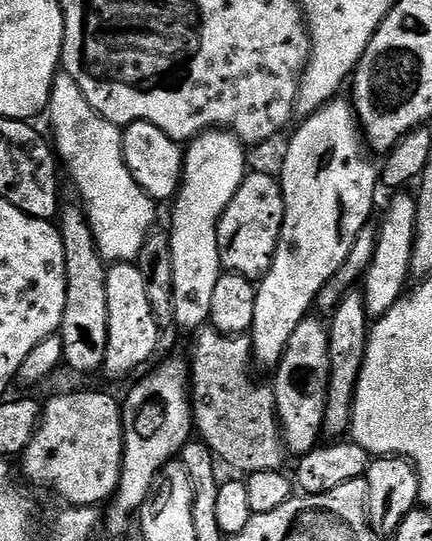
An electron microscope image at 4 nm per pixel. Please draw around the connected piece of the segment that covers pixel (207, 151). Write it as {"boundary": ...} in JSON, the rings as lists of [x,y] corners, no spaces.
{"boundary":[[[221,127],[200,133],[188,142],[184,150],[185,169],[181,173],[181,187],[171,202],[173,226],[167,229],[175,303],[173,325],[176,328],[196,331],[208,322],[211,294],[215,292],[215,283],[223,272],[217,224],[247,175],[245,152],[247,149],[241,138]]]}

